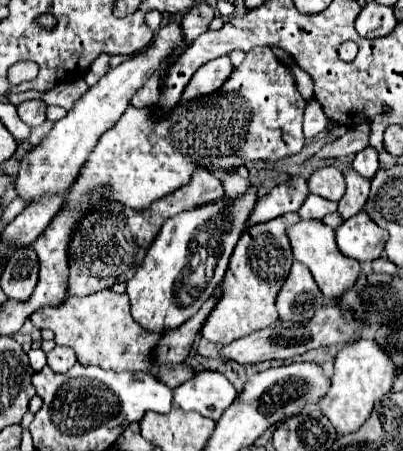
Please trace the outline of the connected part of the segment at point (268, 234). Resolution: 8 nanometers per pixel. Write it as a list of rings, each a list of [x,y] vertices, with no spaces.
[[[286,213],[276,219],[250,225],[244,231],[244,235],[236,243],[236,249],[230,257],[230,265],[222,281],[222,295],[218,297],[216,307],[210,311],[210,315],[206,317],[200,329],[200,333],[210,343],[224,345],[224,343],[230,343],[232,339],[238,339],[240,335],[250,335],[252,331],[258,331],[276,323],[278,319],[278,311],[274,305],[276,291],[280,291],[294,263],[286,229],[298,219],[300,219],[298,213]]]

